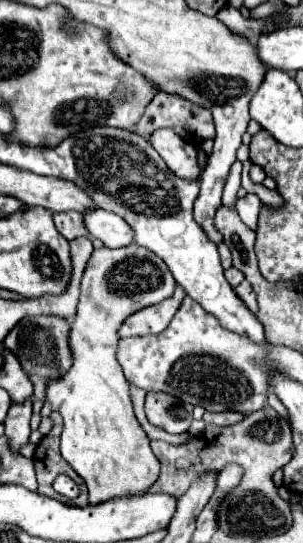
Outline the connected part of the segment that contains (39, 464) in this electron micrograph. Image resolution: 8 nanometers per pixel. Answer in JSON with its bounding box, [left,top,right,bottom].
[34,413,88,505]

